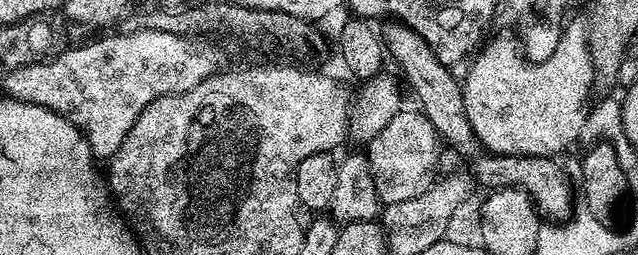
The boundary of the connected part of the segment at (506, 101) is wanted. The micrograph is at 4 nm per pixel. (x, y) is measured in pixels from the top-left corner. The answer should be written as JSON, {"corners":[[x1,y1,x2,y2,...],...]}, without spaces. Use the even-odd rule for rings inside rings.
{"corners":[[575,18,568,26,564,25,557,48,547,60,540,62,530,61,516,39,514,42,511,38,495,38,489,42,470,59,471,67,461,78,465,113,483,148,492,154,555,158,574,142,578,143,589,111,587,97,591,94,591,85,597,82,587,43,586,21]]}

